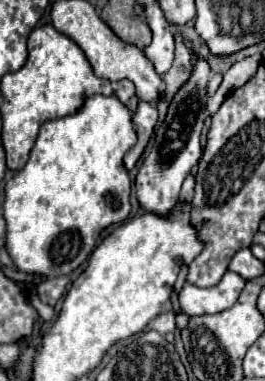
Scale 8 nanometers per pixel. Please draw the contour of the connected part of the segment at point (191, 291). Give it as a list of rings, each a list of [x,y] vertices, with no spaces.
[[[231,270],[221,278],[219,284],[211,288],[185,284],[183,290],[179,292],[181,310],[189,316],[223,312],[235,304],[235,298],[239,298],[243,286],[245,286],[245,280]]]

